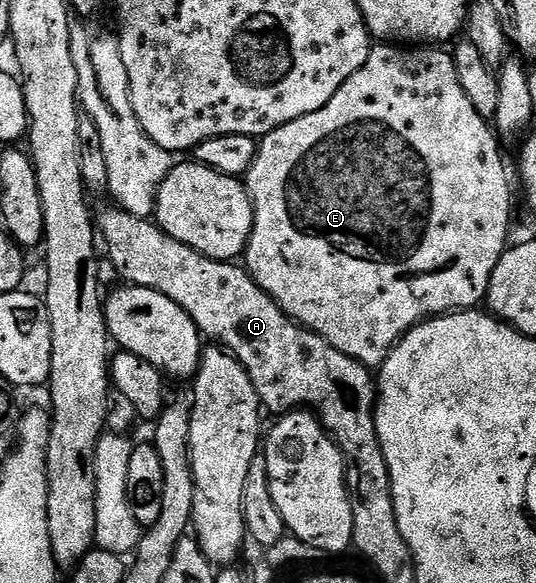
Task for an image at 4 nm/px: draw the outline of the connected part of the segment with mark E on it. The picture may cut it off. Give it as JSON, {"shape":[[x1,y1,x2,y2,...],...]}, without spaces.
{"shape":[[402,45,375,46,371,50,365,65,356,73,352,73,352,77,348,77,348,81,344,81,344,85,340,85,340,89,334,94,332,101,328,101,328,105,324,105,324,109,316,109,316,113,308,113,296,121,288,121,288,125,278,127,272,133,261,136,258,145,258,156,254,158,254,163,250,167,249,173,244,177,246,190,250,192,250,198,254,201,254,228,250,234,250,243,244,252,244,266,251,277,260,285,260,289,267,291,281,305,282,312,290,316,294,322,302,324,310,331,315,331,318,335,322,335,336,349,340,349,340,353,360,361,365,367,371,369,381,368,382,363,389,357,390,350,393,349,394,344,407,331,411,331,413,327,417,327,420,323,425,323,427,319,450,312,477,308,485,300,486,290,492,281,492,269,496,269,500,257,506,251,508,246,506,238,510,235,510,179,506,176,506,163,502,160,501,149,503,150,500,146,500,140,492,130,491,124,487,120,482,119,480,113,476,113,476,109,472,109,472,101,468,101,468,96,464,94,464,89,460,89,454,56,449,50,435,49,430,45,422,45,417,49,407,49]]}

